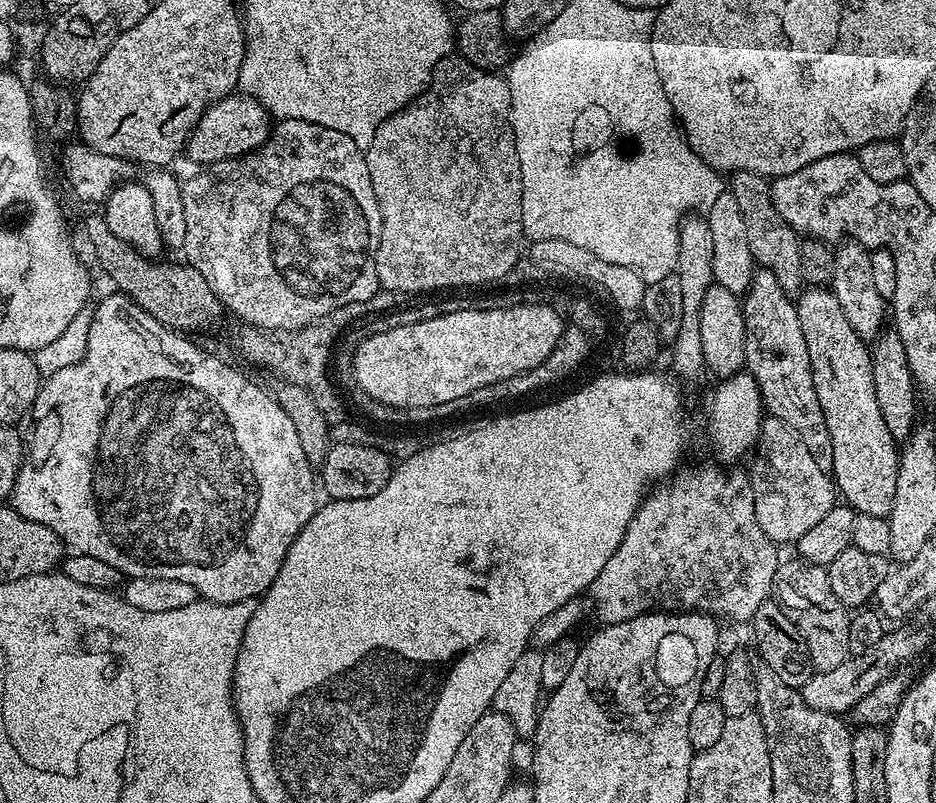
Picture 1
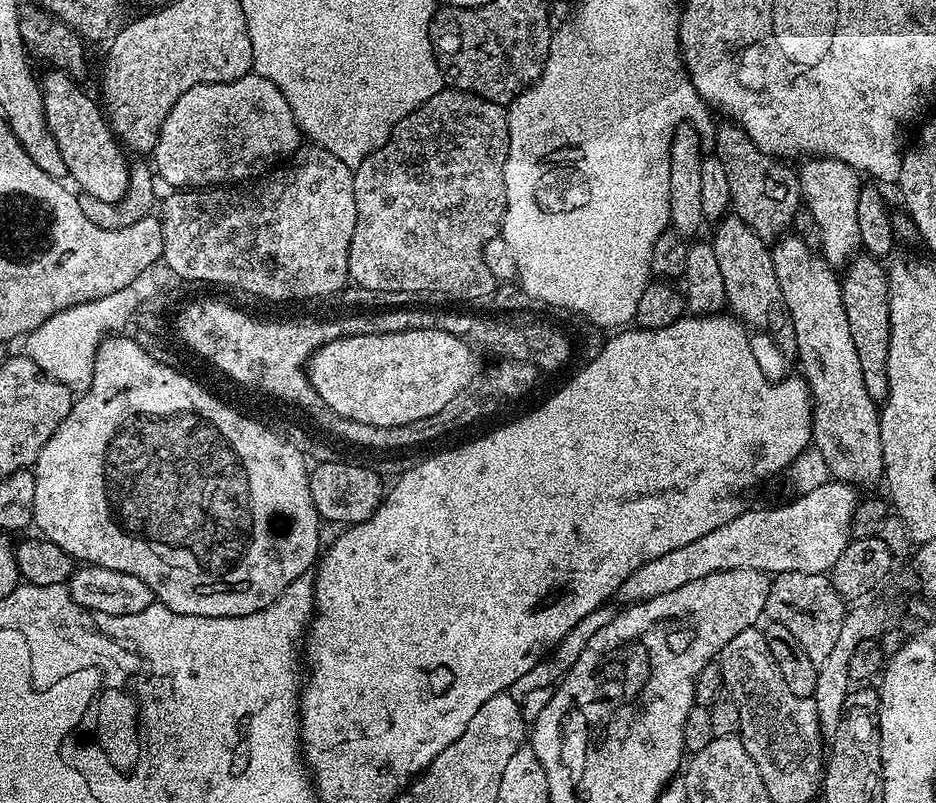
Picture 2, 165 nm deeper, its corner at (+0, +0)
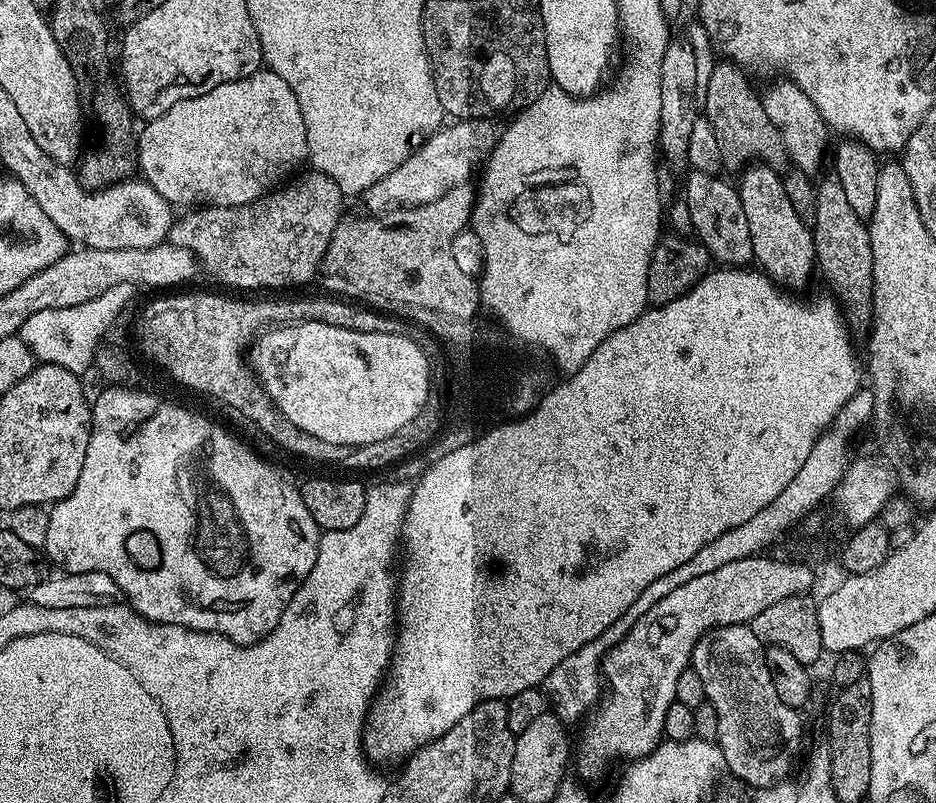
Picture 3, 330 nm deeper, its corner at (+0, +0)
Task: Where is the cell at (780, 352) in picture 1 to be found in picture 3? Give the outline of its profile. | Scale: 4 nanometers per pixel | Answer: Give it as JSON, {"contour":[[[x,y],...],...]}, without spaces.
{"contour":[[[689,171],[687,175],[688,177],[682,180],[682,197],[690,208],[695,239],[704,245],[709,257],[717,265],[730,268],[751,265],[753,258],[750,226],[746,210],[742,210],[739,191],[733,185],[731,188],[720,176],[693,171]]]}

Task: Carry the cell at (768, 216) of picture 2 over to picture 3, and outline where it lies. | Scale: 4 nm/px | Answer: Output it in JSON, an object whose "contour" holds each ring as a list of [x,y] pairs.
{"contour":[[[731,62],[720,63],[724,64],[714,65],[712,73],[709,76],[707,73],[702,88],[702,116],[710,122],[710,126],[714,126],[714,134],[718,134],[718,147],[722,149],[725,169],[740,170],[749,162],[763,162],[771,168],[783,169],[789,158],[780,128],[770,122],[758,92],[748,85],[747,78],[743,76],[745,73]]]}

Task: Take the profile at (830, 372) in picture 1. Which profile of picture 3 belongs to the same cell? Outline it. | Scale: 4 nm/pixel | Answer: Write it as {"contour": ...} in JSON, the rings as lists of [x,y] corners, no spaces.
{"contour":[[[752,162],[739,176],[738,191],[750,226],[753,261],[759,271],[766,273],[774,283],[789,289],[802,287],[811,278],[812,272],[814,276],[817,271],[816,251],[811,227],[798,218],[794,206],[790,206],[790,198],[786,198],[781,173],[766,163]]]}

